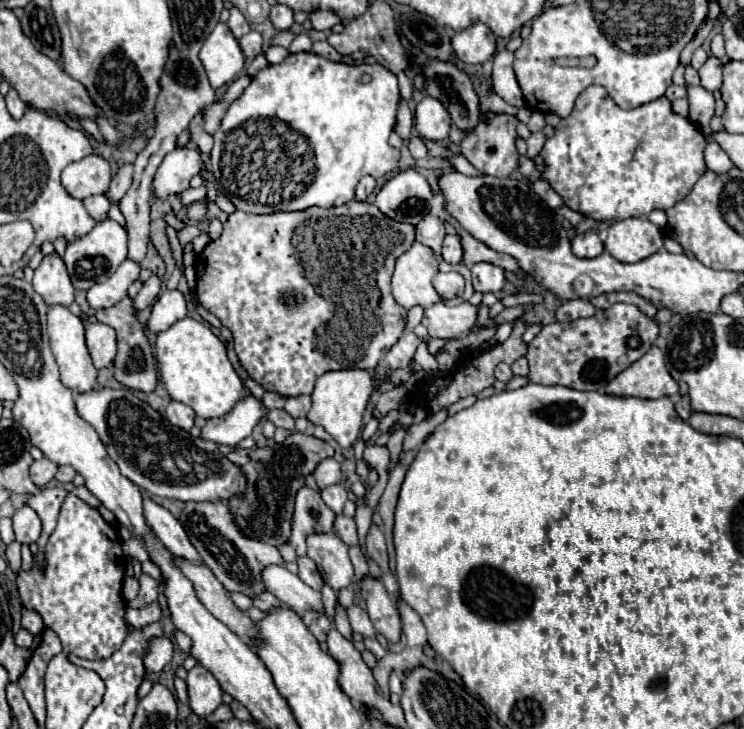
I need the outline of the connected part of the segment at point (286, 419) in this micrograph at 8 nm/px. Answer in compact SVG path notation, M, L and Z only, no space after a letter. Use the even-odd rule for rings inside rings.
M269 410L267 412L267 418L279 426L279 428L287 428L287 430L293 430L293 418L285 412L285 410Z

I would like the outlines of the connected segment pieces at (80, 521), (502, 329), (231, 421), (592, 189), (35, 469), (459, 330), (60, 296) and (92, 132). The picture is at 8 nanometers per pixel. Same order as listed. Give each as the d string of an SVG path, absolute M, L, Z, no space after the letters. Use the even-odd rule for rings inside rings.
M69 494L61 506L57 528L45 546L45 566L39 568L37 558L33 558L31 570L19 570L17 590L23 606L31 612L37 612L43 618L45 628L59 636L65 654L75 654L85 660L105 660L121 648L129 634L129 624L125 620L127 604L121 594L125 564L127 560L121 550L119 534L101 518L95 508L79 500L75 494Z
M505 322L505 324L501 324L501 326L497 328L497 332L495 332L495 336L493 336L491 344L495 346L495 344L501 344L501 342L505 342L505 340L509 338L509 334L511 334L513 326L515 326L515 322Z
M243 398L229 414L207 420L207 424L201 428L201 438L215 444L237 446L251 434L265 412L265 406L257 398Z
M587 86L575 100L575 106L567 118L555 126L551 138L547 138L541 156L545 170L541 178L563 198L563 204L571 210L593 220L625 220L631 216L647 216L651 210L667 210L683 200L695 186L697 178L707 170L703 150L707 138L701 130L689 122L689 118L673 114L671 102L661 96L653 102L641 104L631 110L619 108L603 86Z
M43 458L43 460L39 460L39 462L33 462L33 466L31 466L31 478L33 478L33 482L35 482L39 488L43 488L43 486L47 486L49 482L53 482L55 472L57 472L57 464L53 464L53 462L47 460L47 458Z
M461 302L457 306L433 304L425 310L423 326L429 330L431 338L461 338L477 326L477 314L479 306L471 306L469 302Z
M57 254L43 258L41 266L35 270L33 288L49 306L61 304L69 308L75 302L75 288L69 282L65 264Z
M81 120L81 126L83 126L83 130L89 134L89 136L93 136L99 144L105 144L105 138L103 138L103 134L99 132L99 126L93 122L93 120Z

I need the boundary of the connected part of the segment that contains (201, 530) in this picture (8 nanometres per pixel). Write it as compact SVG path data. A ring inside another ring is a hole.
M223 500L185 502L183 510L179 514L179 522L185 528L191 544L201 554L203 562L211 568L215 578L229 592L241 592L241 594L253 598L267 590L261 580L261 570L271 564L283 566L283 558L275 546L269 546L265 542L253 542L251 538L245 538L237 530L237 526L233 526L233 516L229 514L229 506Z

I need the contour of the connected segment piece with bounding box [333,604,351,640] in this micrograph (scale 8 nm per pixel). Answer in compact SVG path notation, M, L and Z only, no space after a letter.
M341 604L335 606L335 618L333 618L333 622L335 622L335 628L337 628L345 638L351 640L351 626L349 626L349 620L347 620L347 612L345 612L345 608L343 608Z

